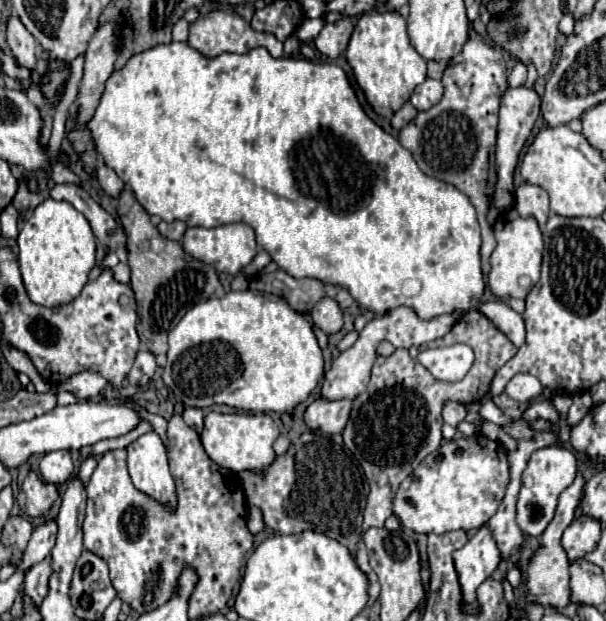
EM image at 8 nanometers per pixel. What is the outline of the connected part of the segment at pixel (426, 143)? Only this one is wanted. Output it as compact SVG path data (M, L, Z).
M470 31L470 39L462 47L462 53L450 59L444 77L444 95L428 111L420 111L400 131L400 143L414 155L414 161L428 177L446 181L468 195L470 203L478 211L478 223L482 229L480 261L482 273L490 271L490 253L496 247L492 225L486 221L490 201L496 185L494 167L494 147L496 147L496 125L498 125L498 105L502 93L508 89L506 83L506 63L502 55L488 47L480 35Z

